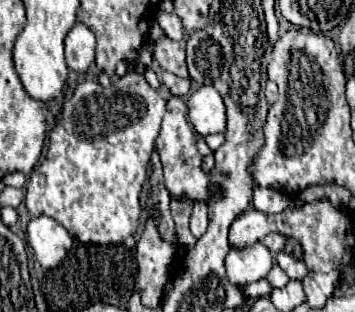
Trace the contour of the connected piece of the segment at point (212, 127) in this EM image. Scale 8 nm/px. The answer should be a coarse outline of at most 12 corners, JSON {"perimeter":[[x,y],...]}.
{"perimeter":[[213,86],[191,94],[189,120],[197,134],[225,132],[225,106]]}

